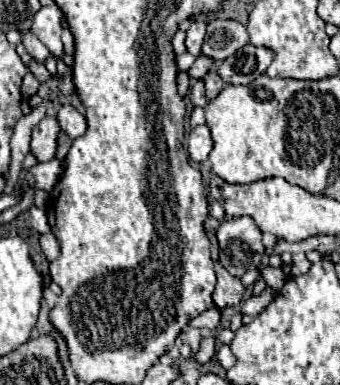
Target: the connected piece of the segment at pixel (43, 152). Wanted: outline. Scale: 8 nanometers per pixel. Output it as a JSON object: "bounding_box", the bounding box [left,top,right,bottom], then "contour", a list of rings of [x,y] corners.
{"bounding_box":[31,116,61,162],"contour":[[[45,116],[31,132],[31,154],[37,162],[49,162],[55,158],[57,148],[57,134],[61,132],[55,118]]]}

